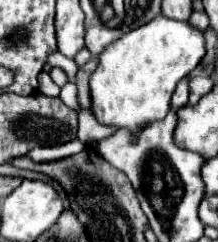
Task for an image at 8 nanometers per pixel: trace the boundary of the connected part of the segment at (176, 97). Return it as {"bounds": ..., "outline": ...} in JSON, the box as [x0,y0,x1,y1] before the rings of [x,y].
{"bounds":[173,78,189,108],"outline":[[[183,78],[179,84],[177,84],[177,90],[173,94],[173,108],[181,108],[185,106],[189,100],[189,78]]]}

